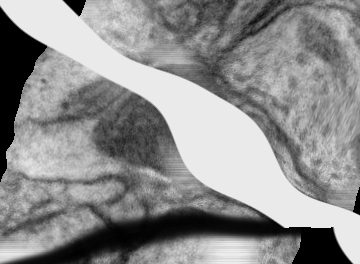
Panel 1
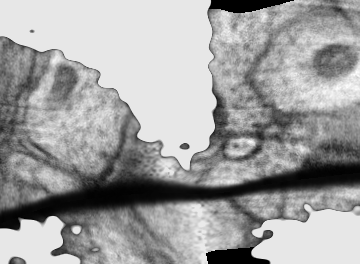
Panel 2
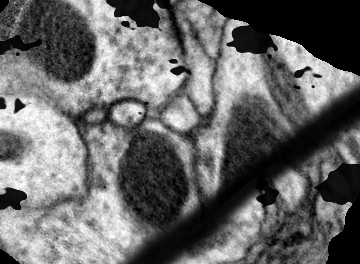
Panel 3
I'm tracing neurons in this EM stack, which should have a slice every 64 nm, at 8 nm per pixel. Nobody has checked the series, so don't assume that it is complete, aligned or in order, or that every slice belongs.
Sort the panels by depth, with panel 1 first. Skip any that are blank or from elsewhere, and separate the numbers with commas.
1, 3, 2

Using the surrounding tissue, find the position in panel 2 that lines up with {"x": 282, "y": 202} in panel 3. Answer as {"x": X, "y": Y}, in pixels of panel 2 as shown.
{"x": 19, "y": 149}

